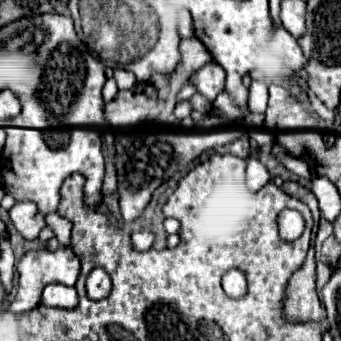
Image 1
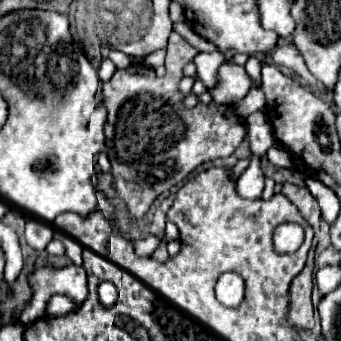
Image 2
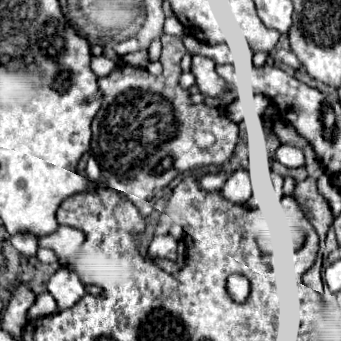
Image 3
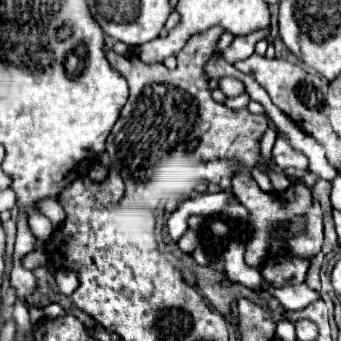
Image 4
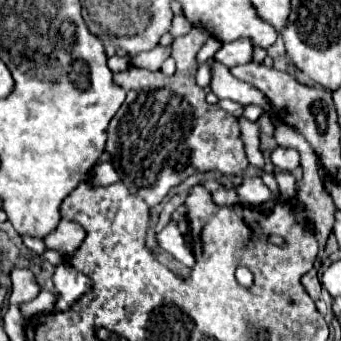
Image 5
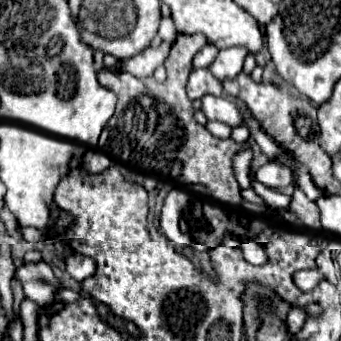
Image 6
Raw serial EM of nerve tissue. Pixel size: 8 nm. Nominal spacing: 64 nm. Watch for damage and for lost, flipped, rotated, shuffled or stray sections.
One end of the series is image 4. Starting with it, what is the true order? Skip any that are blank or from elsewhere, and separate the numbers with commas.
4, 6, 5, 3, 2, 1

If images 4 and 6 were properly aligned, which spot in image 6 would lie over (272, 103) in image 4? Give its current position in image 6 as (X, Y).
(259, 125)

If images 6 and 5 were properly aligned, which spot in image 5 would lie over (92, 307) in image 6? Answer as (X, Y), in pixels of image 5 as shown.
(81, 320)

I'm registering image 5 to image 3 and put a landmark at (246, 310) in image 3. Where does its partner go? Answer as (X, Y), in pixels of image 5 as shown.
(250, 306)

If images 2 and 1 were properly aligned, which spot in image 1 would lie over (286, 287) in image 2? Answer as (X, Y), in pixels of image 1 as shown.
(292, 275)

